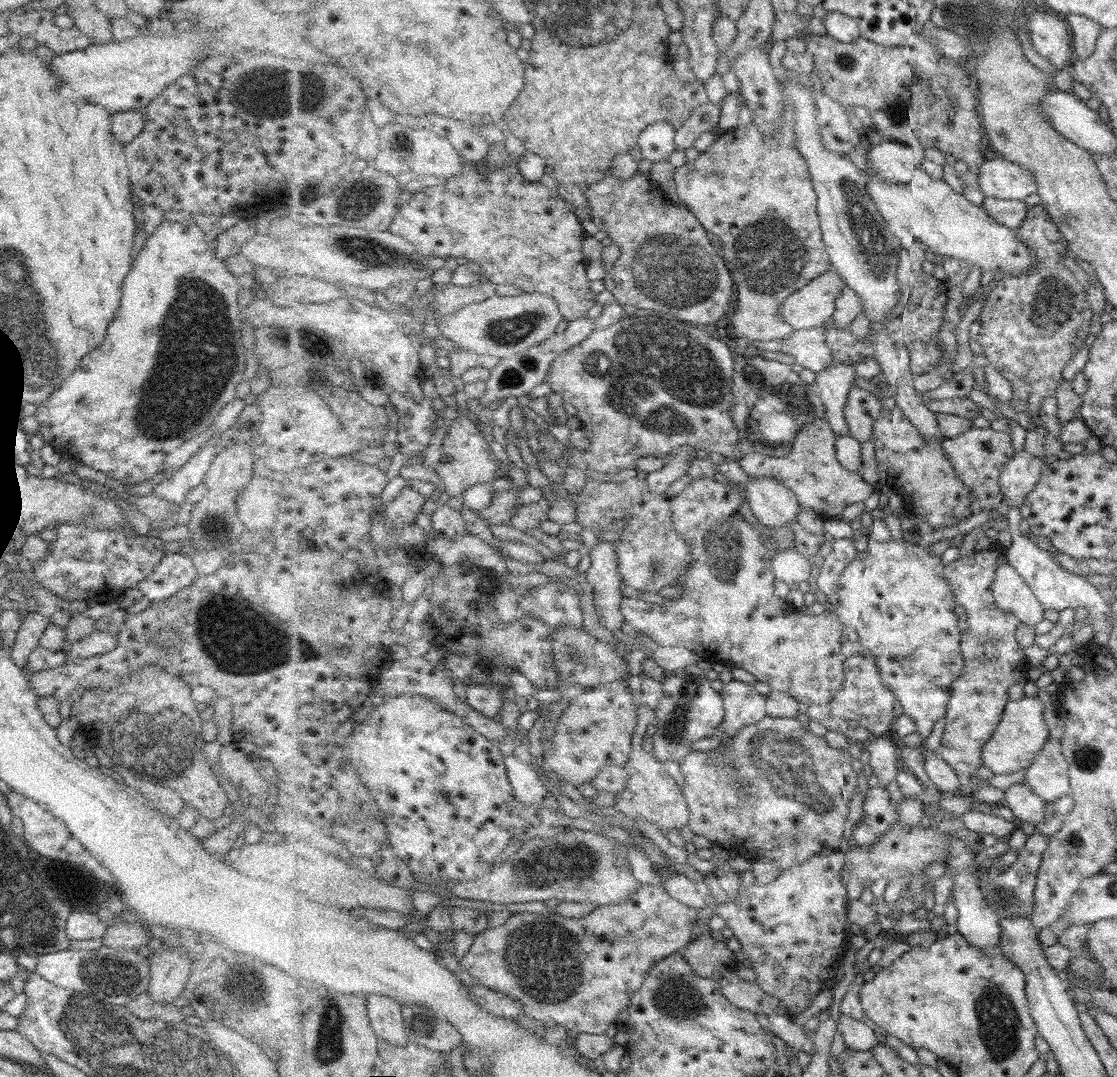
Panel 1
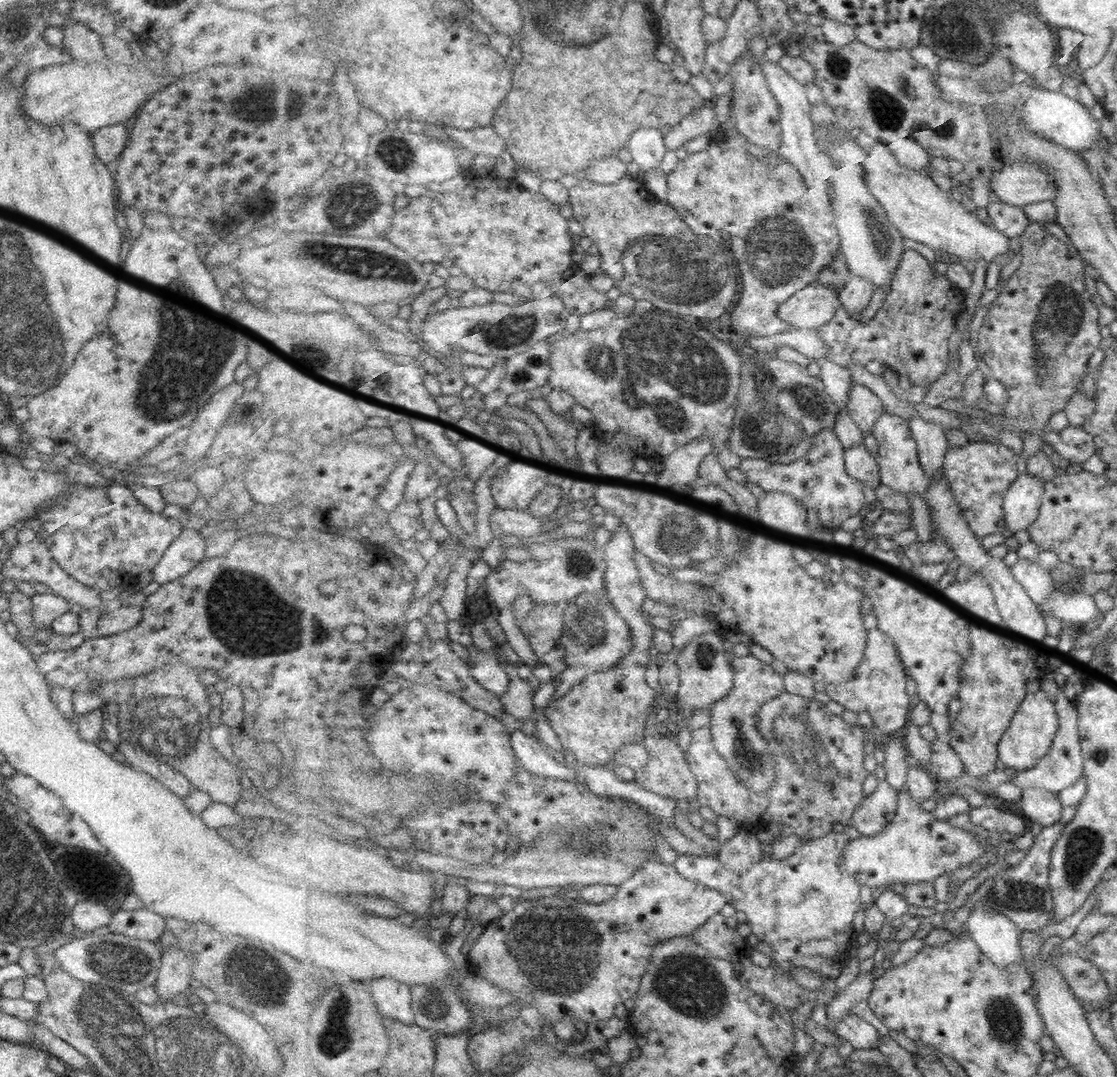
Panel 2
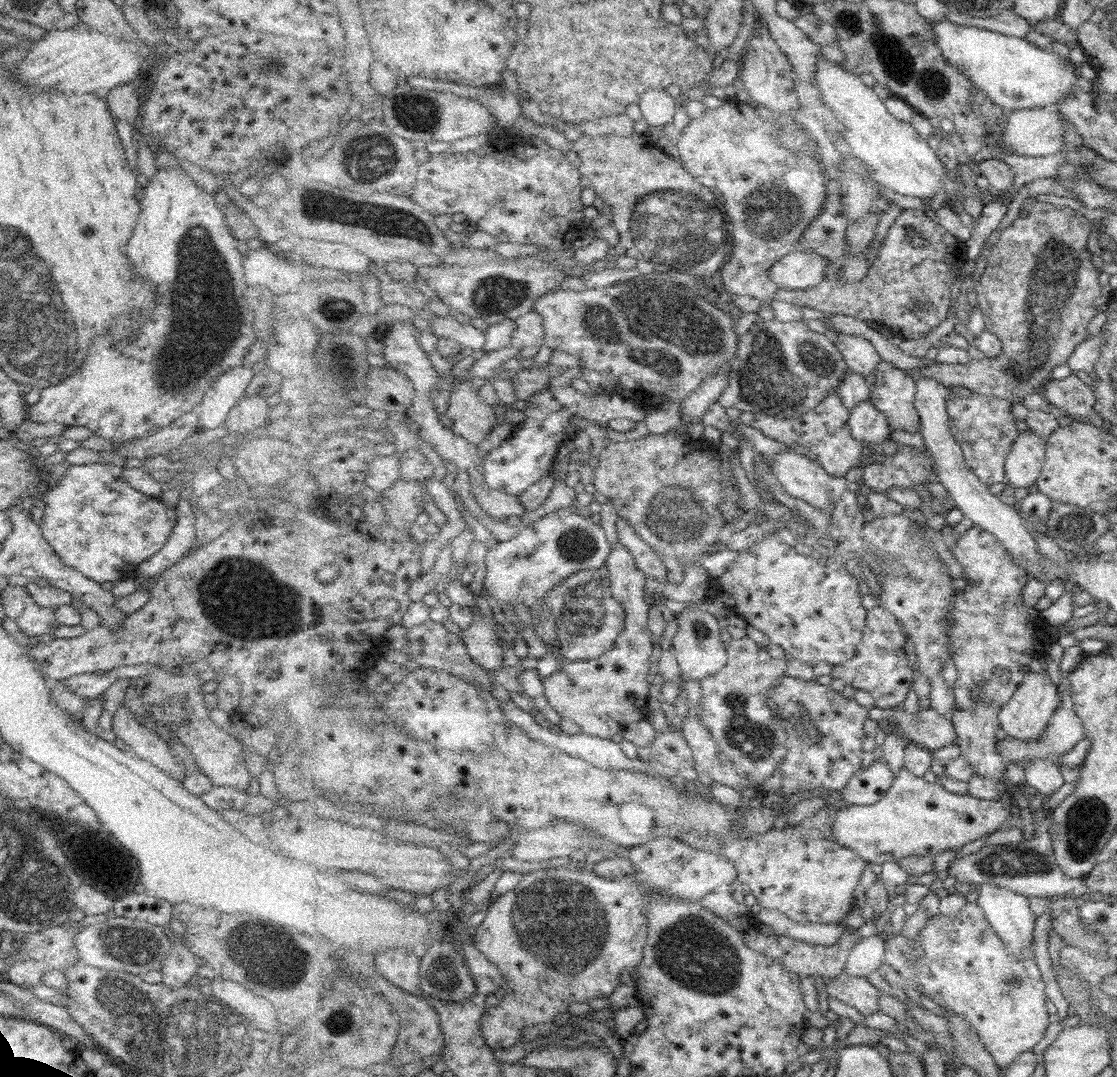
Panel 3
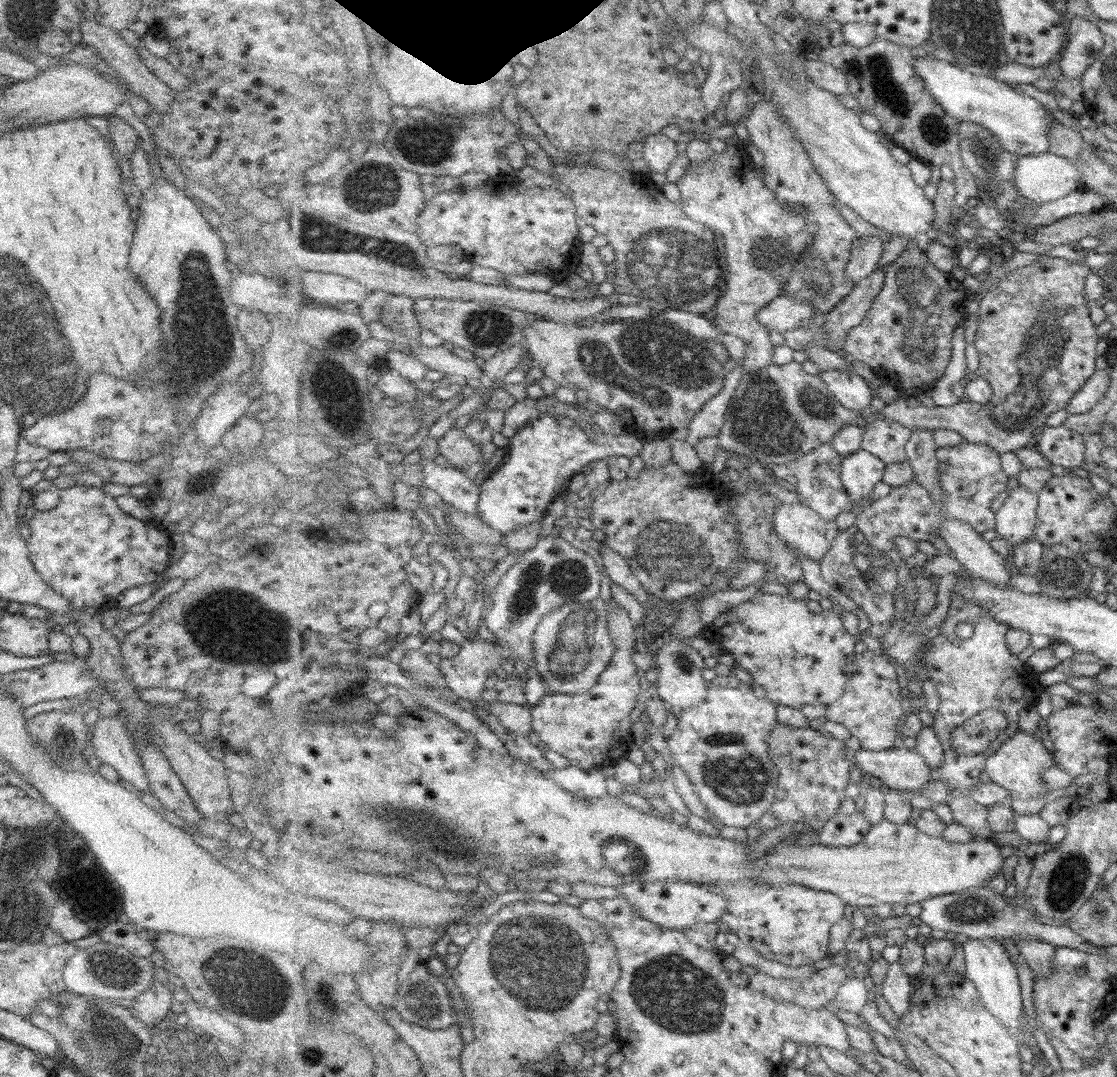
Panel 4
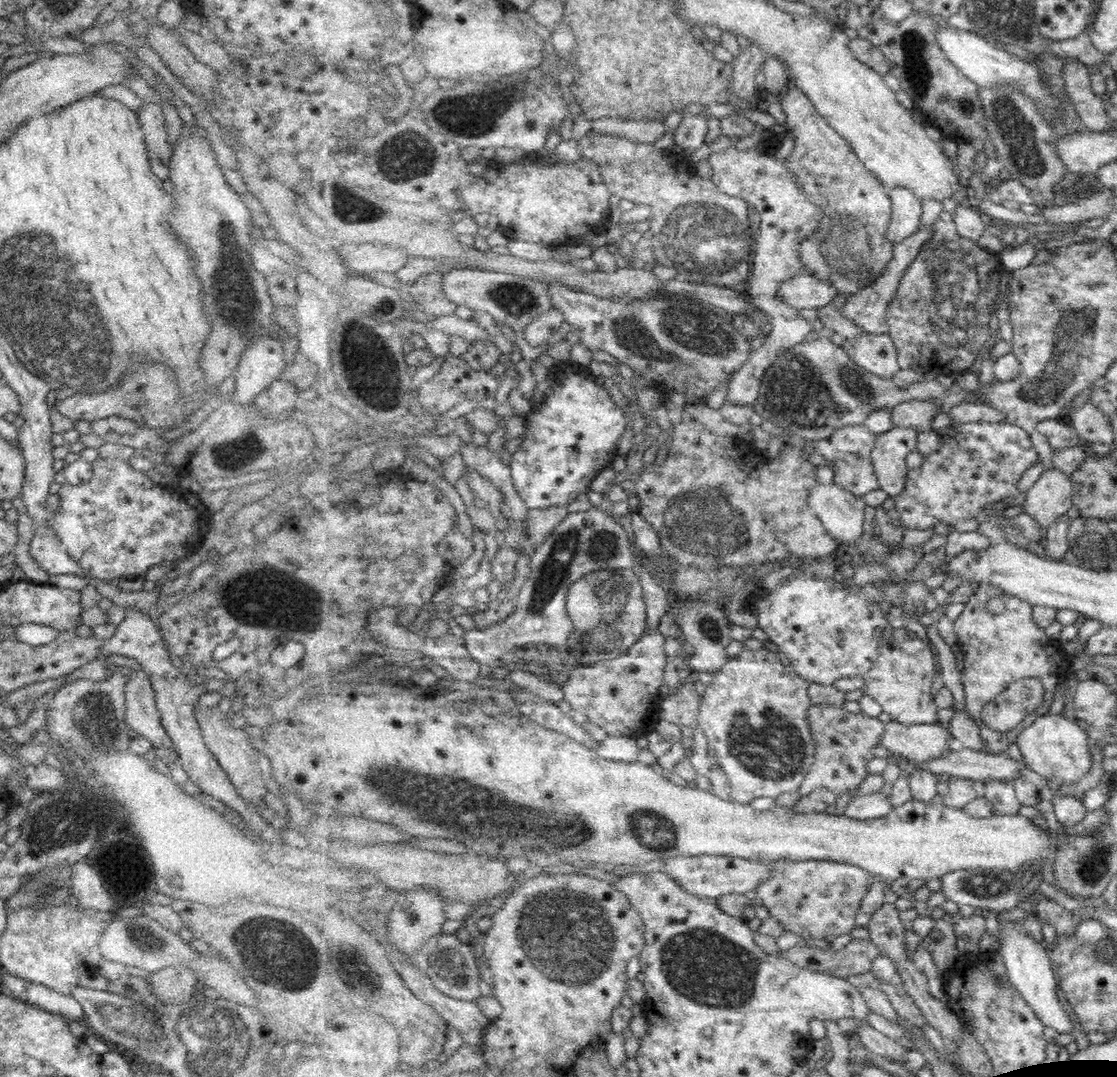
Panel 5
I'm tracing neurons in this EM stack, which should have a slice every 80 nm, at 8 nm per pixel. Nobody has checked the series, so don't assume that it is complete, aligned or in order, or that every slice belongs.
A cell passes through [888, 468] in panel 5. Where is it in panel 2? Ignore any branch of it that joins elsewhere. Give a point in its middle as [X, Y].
[859, 463]

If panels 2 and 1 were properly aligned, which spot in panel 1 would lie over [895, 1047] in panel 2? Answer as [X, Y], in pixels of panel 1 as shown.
[885, 1048]

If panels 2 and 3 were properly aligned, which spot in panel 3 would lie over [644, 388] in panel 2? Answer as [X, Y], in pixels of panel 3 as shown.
[643, 346]

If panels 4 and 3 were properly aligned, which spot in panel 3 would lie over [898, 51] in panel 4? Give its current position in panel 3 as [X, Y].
[895, 8]

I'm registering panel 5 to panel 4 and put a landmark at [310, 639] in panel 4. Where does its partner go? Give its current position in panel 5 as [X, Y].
[341, 610]

